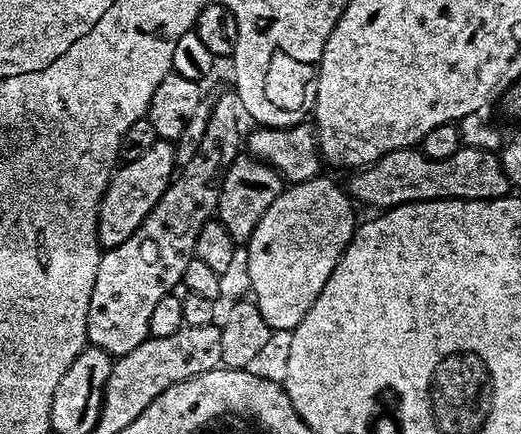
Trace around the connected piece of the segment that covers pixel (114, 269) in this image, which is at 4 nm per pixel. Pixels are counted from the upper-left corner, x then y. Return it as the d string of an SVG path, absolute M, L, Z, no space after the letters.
M227 92L213 99L208 128L204 128L204 140L200 140L196 156L184 163L140 228L136 228L124 244L109 247L99 257L96 284L92 284L86 317L89 345L98 346L112 356L121 356L132 352L132 348L150 337L152 311L166 294L179 289L184 268L188 268L188 260L194 258L196 236L200 236L200 228L215 217L222 191L222 176L243 149L244 130L242 134L238 114L240 103L237 94Z

